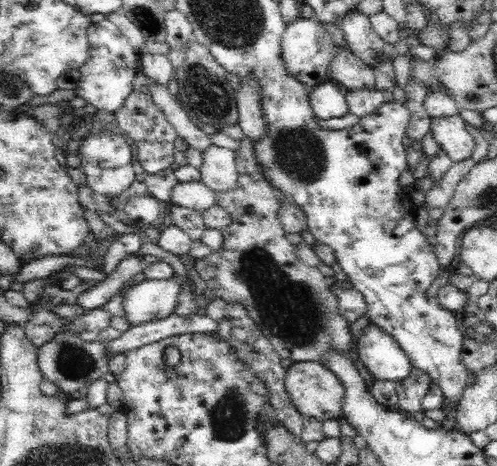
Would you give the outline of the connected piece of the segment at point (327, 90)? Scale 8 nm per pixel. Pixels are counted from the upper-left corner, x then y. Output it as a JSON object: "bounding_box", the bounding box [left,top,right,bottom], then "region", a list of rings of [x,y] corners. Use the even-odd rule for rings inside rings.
{"bounding_box":[309,79,349,120],"region":[[[332,79],[312,88],[309,91],[309,98],[316,118],[330,120],[331,118],[342,118],[348,114],[349,109],[344,90]]]}

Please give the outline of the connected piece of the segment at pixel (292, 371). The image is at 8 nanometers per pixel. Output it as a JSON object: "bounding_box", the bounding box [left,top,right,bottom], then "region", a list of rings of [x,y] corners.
{"bounding_box":[285,362,346,421],"region":[[[320,362],[292,363],[285,374],[285,388],[297,411],[310,419],[325,421],[342,417],[342,401],[346,391],[340,379]]]}

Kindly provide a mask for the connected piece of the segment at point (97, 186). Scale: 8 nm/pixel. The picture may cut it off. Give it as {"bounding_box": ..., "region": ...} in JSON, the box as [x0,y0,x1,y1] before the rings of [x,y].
{"bounding_box":[80,158,135,198],"region":[[[81,158],[80,169],[86,173],[87,186],[94,193],[115,198],[128,189],[135,181],[135,173],[132,164],[120,166],[120,168],[97,168],[86,158]]]}

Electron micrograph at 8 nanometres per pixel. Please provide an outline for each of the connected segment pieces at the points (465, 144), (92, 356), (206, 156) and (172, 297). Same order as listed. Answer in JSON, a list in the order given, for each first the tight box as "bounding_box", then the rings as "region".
[{"bounding_box":[432,115,476,163],"region":[[[458,115],[445,118],[432,118],[432,137],[442,147],[442,151],[454,163],[470,158],[476,146],[474,138],[466,130],[466,122]]]},{"bounding_box":[38,332,109,398],"region":[[[56,332],[52,340],[38,348],[38,366],[45,378],[58,387],[58,396],[71,398],[83,387],[88,388],[94,380],[102,378],[109,370],[106,341],[80,340],[71,332]]]},{"bounding_box":[201,144,240,193],"region":[[[212,144],[202,152],[204,164],[201,182],[214,193],[230,192],[236,188],[240,174],[236,170],[236,154]]]},{"bounding_box":[123,276,180,326],"region":[[[177,276],[137,281],[130,284],[123,294],[124,316],[130,326],[166,318],[173,313],[180,294]]]}]

